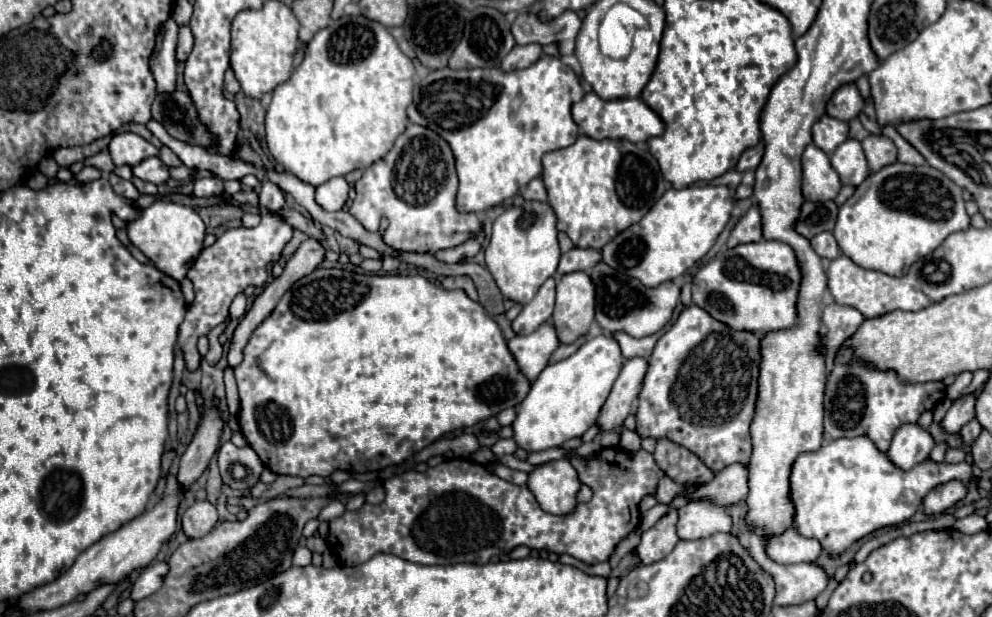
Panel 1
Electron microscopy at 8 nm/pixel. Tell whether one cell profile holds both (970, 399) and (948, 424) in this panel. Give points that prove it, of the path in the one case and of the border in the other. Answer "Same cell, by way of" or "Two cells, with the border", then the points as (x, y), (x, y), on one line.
Same cell, by way of (957, 420)

